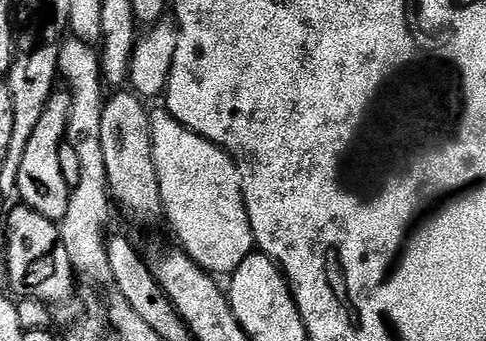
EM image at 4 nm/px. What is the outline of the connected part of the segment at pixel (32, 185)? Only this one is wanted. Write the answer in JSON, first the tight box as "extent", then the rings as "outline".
{"extent":[18,89,71,221],"outline":[[[66,89],[55,90],[54,96],[44,109],[44,117],[36,124],[32,138],[24,149],[24,161],[20,164],[18,197],[25,206],[31,207],[40,217],[60,221],[68,211],[71,187],[64,181],[64,172],[60,169],[60,145],[66,137],[69,123],[70,92]]]}

